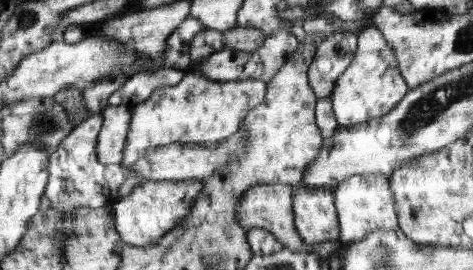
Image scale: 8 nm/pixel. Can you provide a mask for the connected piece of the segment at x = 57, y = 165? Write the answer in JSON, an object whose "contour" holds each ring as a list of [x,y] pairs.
{"contour":[[[100,114],[83,119],[49,157],[49,177],[44,196],[51,201],[51,207],[59,211],[71,211],[77,207],[96,209],[120,200],[118,189],[126,180],[127,172],[121,164],[111,167],[97,160],[97,137],[102,120]]]}

